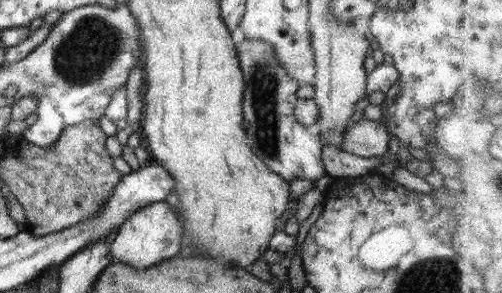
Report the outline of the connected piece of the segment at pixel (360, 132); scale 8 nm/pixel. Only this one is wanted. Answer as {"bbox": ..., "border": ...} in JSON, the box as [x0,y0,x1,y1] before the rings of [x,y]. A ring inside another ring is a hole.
{"bbox":[340,120,390,157],"border":[[[361,120],[346,129],[340,150],[358,157],[384,157],[390,135],[381,121]]]}

